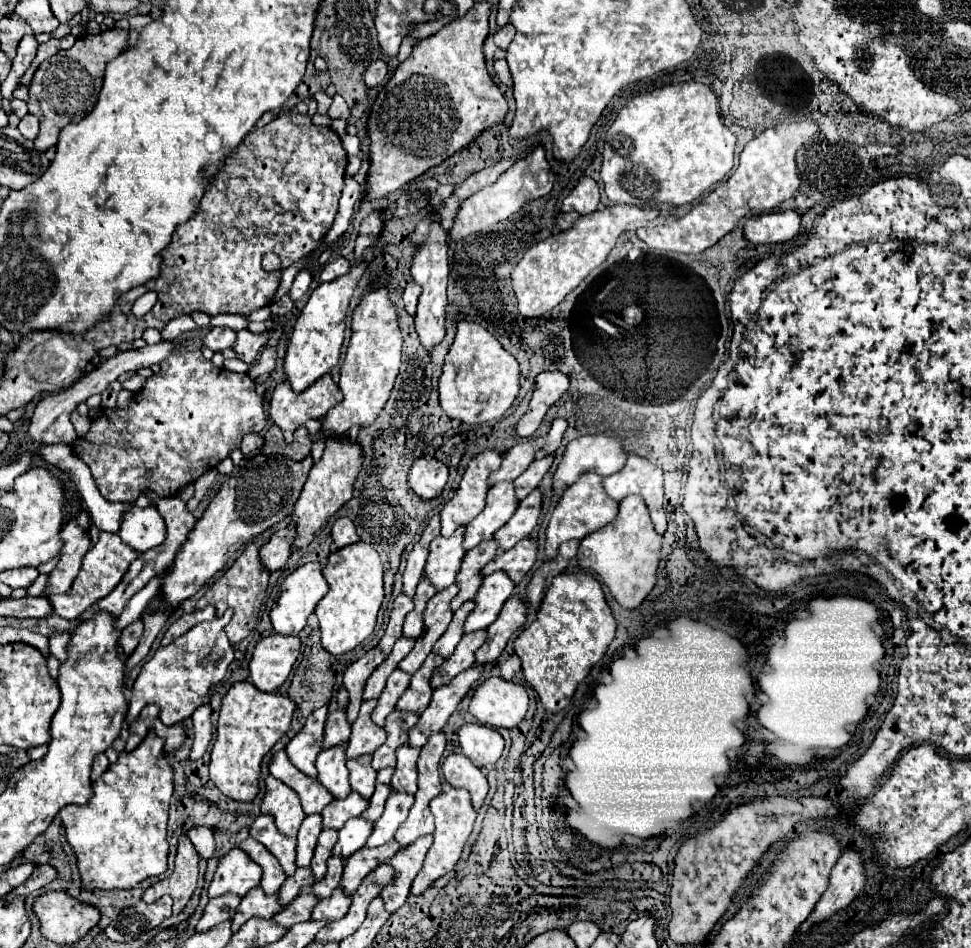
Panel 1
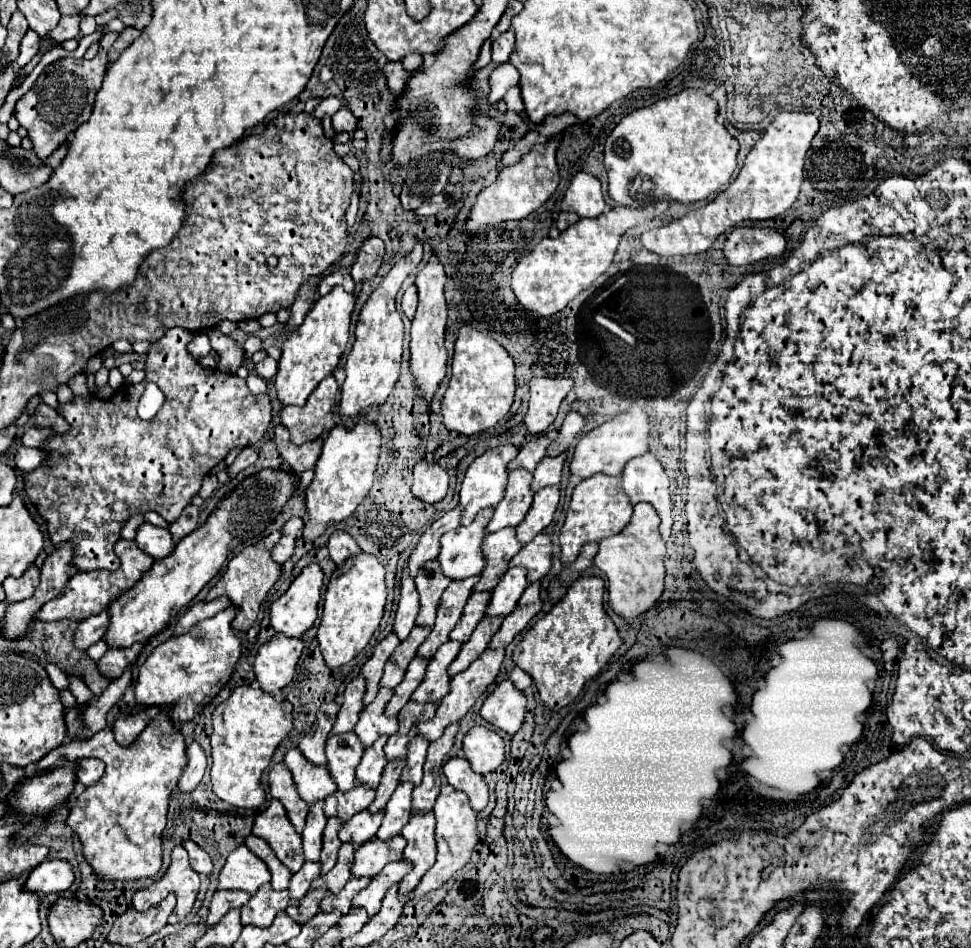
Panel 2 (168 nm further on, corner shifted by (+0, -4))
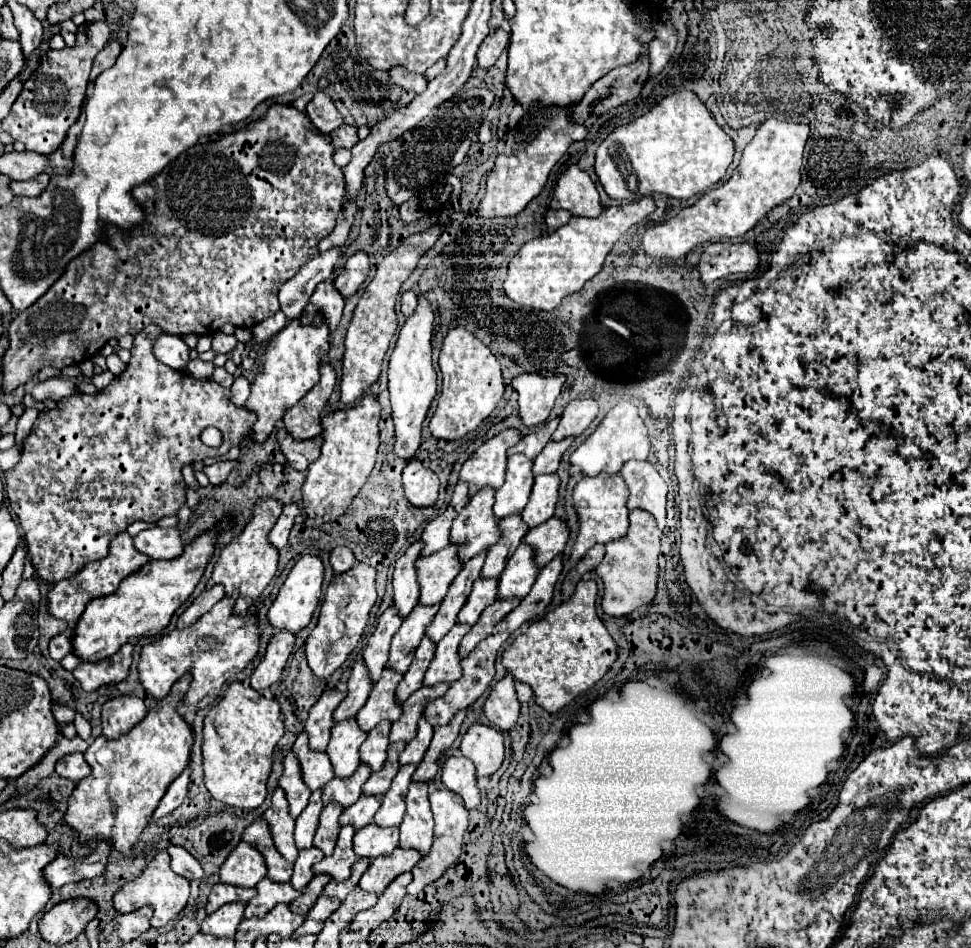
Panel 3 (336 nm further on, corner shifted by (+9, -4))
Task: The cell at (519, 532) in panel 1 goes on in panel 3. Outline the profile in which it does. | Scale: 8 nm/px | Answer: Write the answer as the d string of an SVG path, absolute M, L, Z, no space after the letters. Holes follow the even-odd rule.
M558 474L536 476L530 500L528 500L526 508L522 510L522 518L530 528L538 526L554 516L554 508L558 502L558 488L560 488Z

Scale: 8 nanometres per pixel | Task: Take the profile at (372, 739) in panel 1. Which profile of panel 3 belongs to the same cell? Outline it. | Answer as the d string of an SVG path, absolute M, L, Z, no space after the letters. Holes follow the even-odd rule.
M384 668L382 678L376 682L368 702L356 714L356 720L362 726L362 730L370 732L378 722L382 720L396 722L402 716L402 706L394 698L400 680L402 680L400 672L396 672L394 668Z

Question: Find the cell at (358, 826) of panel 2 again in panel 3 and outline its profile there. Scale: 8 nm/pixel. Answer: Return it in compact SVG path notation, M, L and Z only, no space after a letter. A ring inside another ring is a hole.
M362 794L358 798L356 804L352 804L350 808L344 808L342 816L340 816L340 824L352 824L356 830L364 828L366 824L374 822L374 814L380 808L380 798L372 796L372 794Z

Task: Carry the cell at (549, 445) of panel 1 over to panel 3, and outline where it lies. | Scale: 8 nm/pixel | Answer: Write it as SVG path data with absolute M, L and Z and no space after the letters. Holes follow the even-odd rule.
M582 398L582 400L572 400L564 412L562 420L554 432L554 440L562 440L566 436L580 436L598 416L598 402L594 398Z

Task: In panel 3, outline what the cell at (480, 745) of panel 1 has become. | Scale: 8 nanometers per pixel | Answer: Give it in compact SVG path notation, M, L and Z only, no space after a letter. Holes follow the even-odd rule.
M474 724L462 738L460 750L476 766L476 776L492 776L504 760L504 736L500 730Z

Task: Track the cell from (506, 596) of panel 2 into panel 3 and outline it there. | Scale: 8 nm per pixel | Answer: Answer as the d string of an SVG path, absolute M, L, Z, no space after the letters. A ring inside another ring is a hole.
M520 544L500 576L498 598L524 598L536 582L538 572L540 566L536 564L534 548L528 544Z

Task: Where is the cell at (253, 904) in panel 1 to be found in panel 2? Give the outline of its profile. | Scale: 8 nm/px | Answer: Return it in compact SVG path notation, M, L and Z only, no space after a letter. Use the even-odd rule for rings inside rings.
M269 884L261 886L257 894L251 896L251 900L241 906L241 924L257 924L257 926L269 926L277 912L283 912L291 904L291 898L287 890L273 890Z

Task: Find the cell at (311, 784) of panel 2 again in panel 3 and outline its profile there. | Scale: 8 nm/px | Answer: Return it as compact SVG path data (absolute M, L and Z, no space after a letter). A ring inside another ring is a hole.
M302 732L292 748L300 760L302 766L302 776L304 782L308 784L310 790L318 790L322 786L326 786L326 782L330 782L334 778L334 768L330 764L330 758L326 752L316 752L308 746L308 734Z

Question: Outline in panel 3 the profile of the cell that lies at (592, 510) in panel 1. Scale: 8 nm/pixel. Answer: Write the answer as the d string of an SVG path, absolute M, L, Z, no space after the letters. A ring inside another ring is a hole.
M600 474L600 476L584 476L578 486L574 488L574 508L580 516L580 532L574 544L574 550L570 554L570 562L576 564L584 558L584 554L594 544L606 544L612 540L618 540L626 536L628 532L628 490L624 480L618 474Z

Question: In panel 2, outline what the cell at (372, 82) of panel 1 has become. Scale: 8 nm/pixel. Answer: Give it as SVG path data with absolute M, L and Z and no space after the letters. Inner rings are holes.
M387 62L383 72L385 72L385 78L387 78L389 90L399 96L399 94L403 92L403 88L405 88L407 78L411 76L411 72L407 72L407 70L401 66L401 62Z

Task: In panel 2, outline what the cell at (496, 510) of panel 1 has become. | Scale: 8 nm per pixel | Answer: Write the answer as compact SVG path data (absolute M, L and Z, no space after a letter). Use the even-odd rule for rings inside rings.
M513 470L509 474L505 496L499 502L499 506L495 508L493 518L487 524L489 534L503 530L507 526L517 526L525 518L525 514L533 502L533 494L529 488L531 478L533 476L527 470Z

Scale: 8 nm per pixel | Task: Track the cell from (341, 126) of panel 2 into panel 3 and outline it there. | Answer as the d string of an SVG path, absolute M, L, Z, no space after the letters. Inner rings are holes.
M342 124L338 130L334 130L330 134L332 138L332 144L336 148L346 148L346 150L352 150L352 146L358 142L358 132L356 132L356 126L348 126L348 124Z

